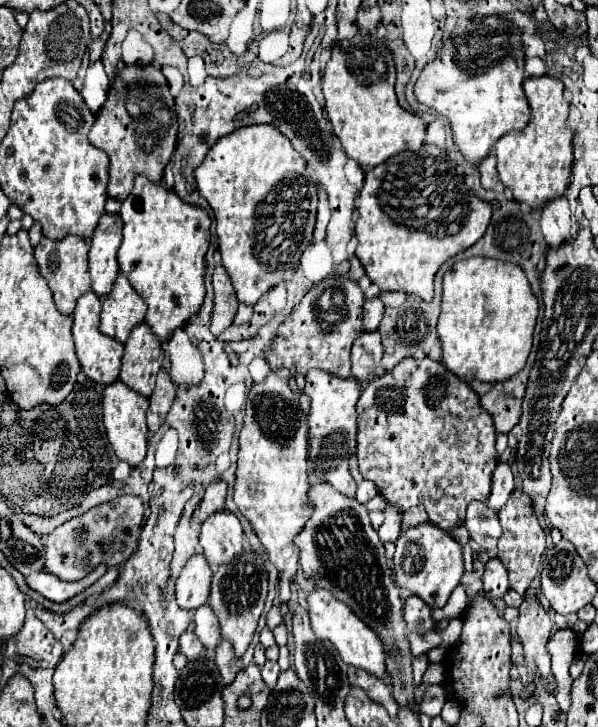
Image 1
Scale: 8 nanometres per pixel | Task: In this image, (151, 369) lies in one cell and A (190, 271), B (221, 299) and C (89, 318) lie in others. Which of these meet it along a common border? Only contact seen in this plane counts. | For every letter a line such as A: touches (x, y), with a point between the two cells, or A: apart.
A: touches (153, 333)
B: apart
C: touches (120, 361)

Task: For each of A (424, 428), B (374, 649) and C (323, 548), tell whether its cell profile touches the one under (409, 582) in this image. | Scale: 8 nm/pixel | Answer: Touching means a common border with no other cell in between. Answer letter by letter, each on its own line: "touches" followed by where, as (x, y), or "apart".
A: touches (438, 526)
B: apart
C: touches (393, 574)

